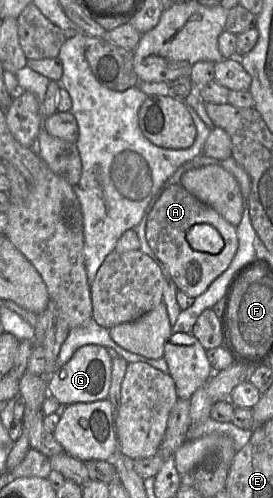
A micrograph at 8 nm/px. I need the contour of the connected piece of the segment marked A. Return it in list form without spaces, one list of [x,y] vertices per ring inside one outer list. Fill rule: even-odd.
[[[181,184],[166,188],[154,203],[146,223],[146,239],[154,254],[168,269],[177,289],[192,298],[202,294],[229,267],[239,246],[236,226],[197,199]],[[200,223],[209,224],[219,231],[224,240],[220,253],[210,254],[191,247],[187,233],[192,226]]]

